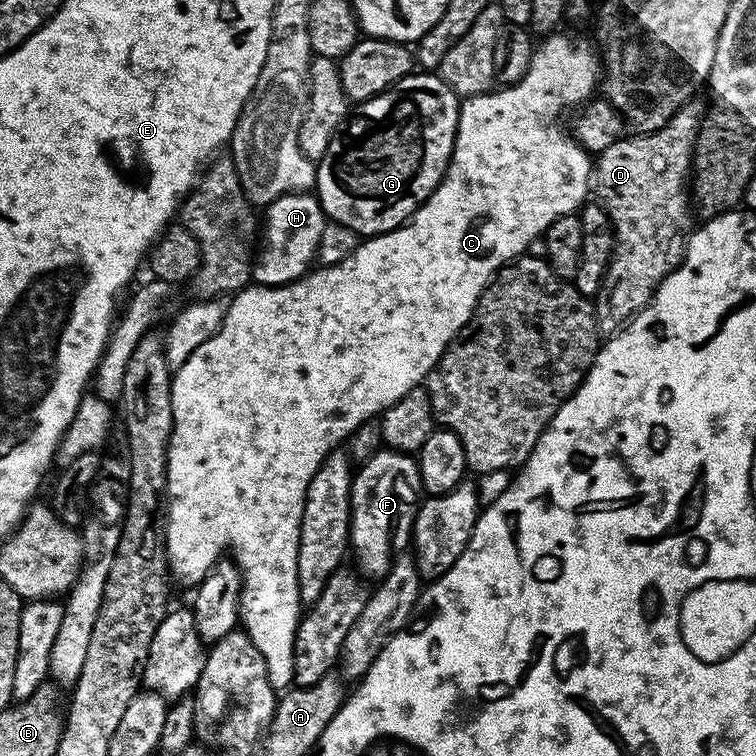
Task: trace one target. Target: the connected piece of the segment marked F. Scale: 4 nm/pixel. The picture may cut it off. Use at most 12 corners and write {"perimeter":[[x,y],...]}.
{"perimeter":[[381,450],[355,469],[348,543],[383,580],[422,500],[416,456]]}

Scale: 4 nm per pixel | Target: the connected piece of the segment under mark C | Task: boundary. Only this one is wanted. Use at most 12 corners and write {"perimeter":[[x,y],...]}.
{"perimeter":[[598,52],[469,96],[346,262],[227,301],[172,377],[164,548],[229,548],[294,678],[320,464],[421,387],[594,160]]}

